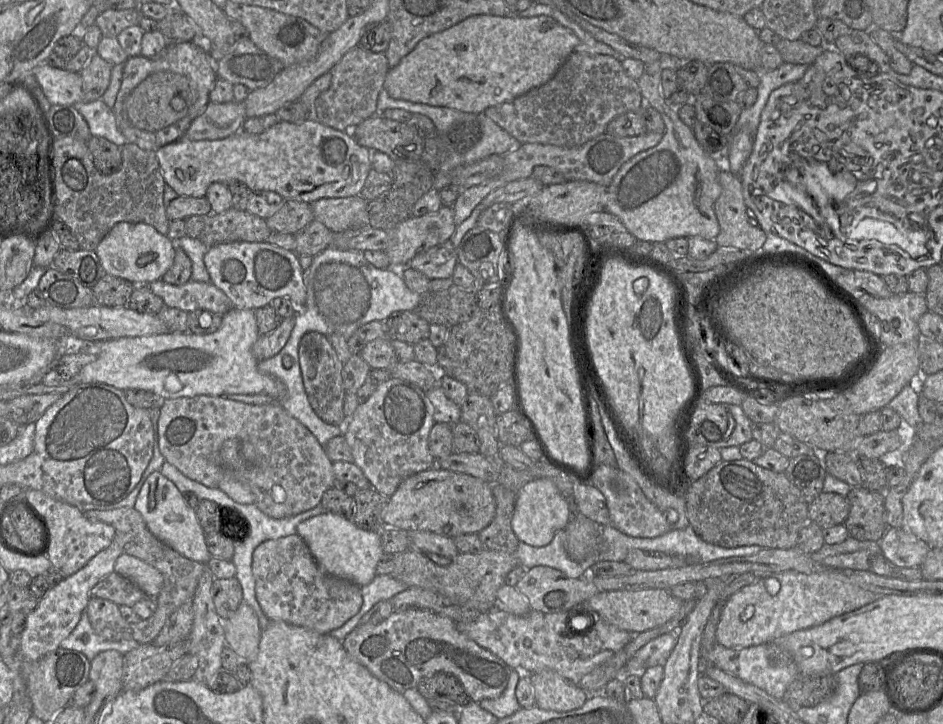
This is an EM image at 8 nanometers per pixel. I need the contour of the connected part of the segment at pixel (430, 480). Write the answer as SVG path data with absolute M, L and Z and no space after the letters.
M433 466L401 482L388 498L383 522L388 528L433 532L453 539L463 534L478 534L493 521L495 514L496 503L490 483Z

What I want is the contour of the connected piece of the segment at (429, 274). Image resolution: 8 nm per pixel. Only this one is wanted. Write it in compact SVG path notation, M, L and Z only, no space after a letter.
M451 240L438 244L426 252L413 257L408 267L411 267L430 280L451 278L458 263L457 252Z

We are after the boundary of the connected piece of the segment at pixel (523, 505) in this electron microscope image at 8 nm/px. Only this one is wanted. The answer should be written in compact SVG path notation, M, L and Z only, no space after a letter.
M540 478L528 482L516 494L511 527L519 541L541 547L548 545L558 531L565 529L572 516L571 501L561 495L551 479Z

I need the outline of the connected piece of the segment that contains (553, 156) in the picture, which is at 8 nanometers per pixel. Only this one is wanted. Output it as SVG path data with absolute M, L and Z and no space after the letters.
M606 132L576 147L561 147L549 144L526 143L504 155L504 167L499 176L480 185L463 189L453 205L454 222L460 225L474 208L492 191L509 182L529 178L536 166L544 165L561 173L567 181L588 181L607 187L624 163L640 152L655 147L663 138L663 133L646 132L638 136L616 137Z

